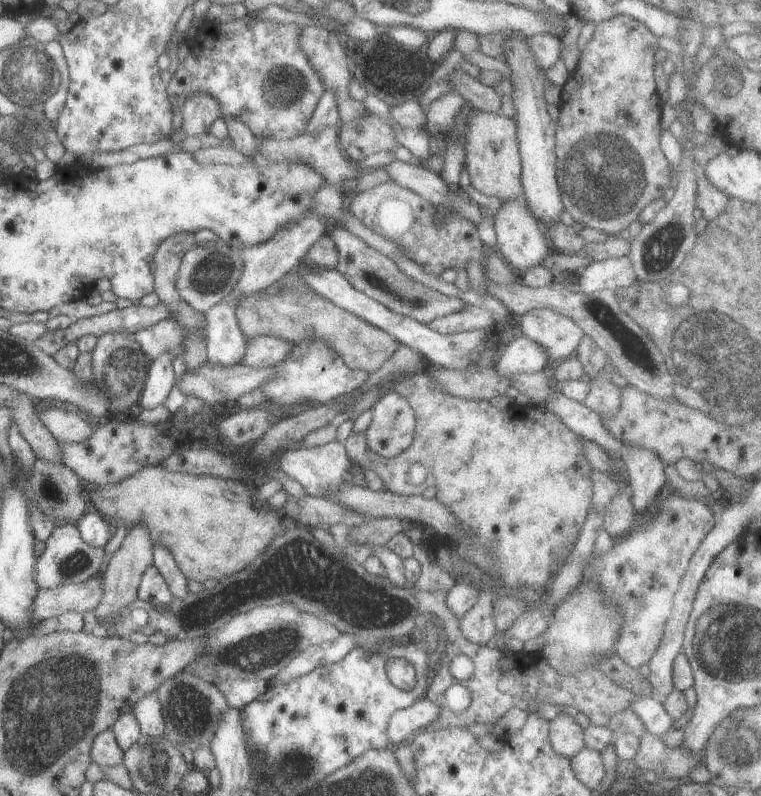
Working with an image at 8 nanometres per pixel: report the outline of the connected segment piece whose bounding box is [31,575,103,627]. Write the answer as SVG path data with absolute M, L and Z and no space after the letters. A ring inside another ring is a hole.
M96 575L79 584L71 583L56 588L36 588L31 604L31 624L45 621L66 611L83 614L99 608L99 598L103 593L101 578Z

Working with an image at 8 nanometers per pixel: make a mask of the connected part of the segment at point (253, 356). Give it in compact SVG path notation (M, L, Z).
M271 336L251 338L246 344L243 360L239 362L252 368L274 367L274 364L279 364L283 358L287 360L287 352L293 346L289 342Z

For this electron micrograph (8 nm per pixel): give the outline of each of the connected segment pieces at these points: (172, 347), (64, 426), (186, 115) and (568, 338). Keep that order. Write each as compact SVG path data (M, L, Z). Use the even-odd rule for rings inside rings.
M164 319L153 326L147 326L133 333L133 340L139 344L141 352L151 359L157 358L163 352L169 352L171 358L181 357L185 330L173 319Z
M49 408L43 412L37 412L37 418L44 428L49 430L53 439L63 444L73 444L86 442L93 430L91 426L79 418L75 412L59 410L59 408Z
M191 94L180 108L181 134L187 137L206 136L209 126L218 118L219 104L209 94Z
M539 308L520 314L520 317L518 334L539 344L539 348L547 352L548 364L554 365L572 356L579 345L583 333L567 316Z

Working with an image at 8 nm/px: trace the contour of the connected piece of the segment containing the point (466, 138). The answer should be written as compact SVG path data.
M475 112L472 122L467 123L463 134L463 151L465 152L464 166L469 174L470 186L481 195L490 196L493 200L511 202L522 198L520 173L521 158L519 140L517 140L517 124L515 120L502 117L497 113Z

